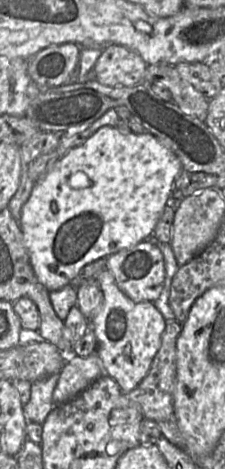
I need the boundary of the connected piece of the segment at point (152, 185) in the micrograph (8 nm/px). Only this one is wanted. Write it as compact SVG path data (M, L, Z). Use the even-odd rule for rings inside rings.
M102 126L95 133L86 139L86 141L69 150L65 155L59 158L53 168L45 174L40 180L35 182L29 199L25 202L21 210L19 225L23 233L24 245L29 254L29 259L33 271L39 282L49 291L55 291L70 284L70 282L80 273L83 267L101 258L107 258L119 251L129 249L138 243L150 238L157 222L162 216L165 207L172 201L172 188L175 179L183 170L182 165L176 155L167 147L162 145L152 134L145 132L135 134L133 132L125 133L116 126ZM76 172L82 172L88 178L88 185L84 188L72 188L69 185L70 177Z

